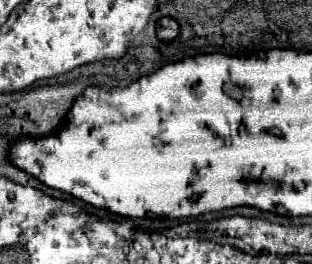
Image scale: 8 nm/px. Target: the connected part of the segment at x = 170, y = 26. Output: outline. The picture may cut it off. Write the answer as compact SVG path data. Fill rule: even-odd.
M171 17L159 19L159 23L157 23L157 37L161 41L173 41L177 35L179 35L179 25L177 25L175 19L171 19Z

